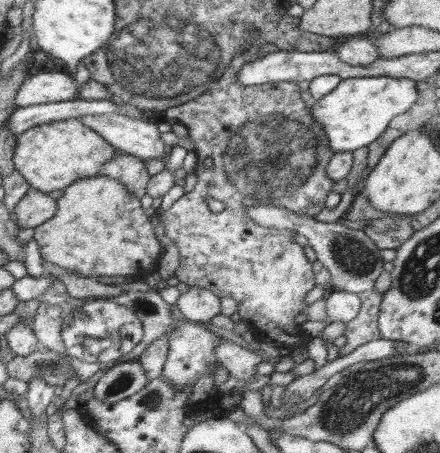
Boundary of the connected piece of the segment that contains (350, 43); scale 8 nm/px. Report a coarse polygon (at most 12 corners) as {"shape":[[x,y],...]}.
{"shape":[[369,35],[344,38],[342,63],[368,66],[380,57]]}

